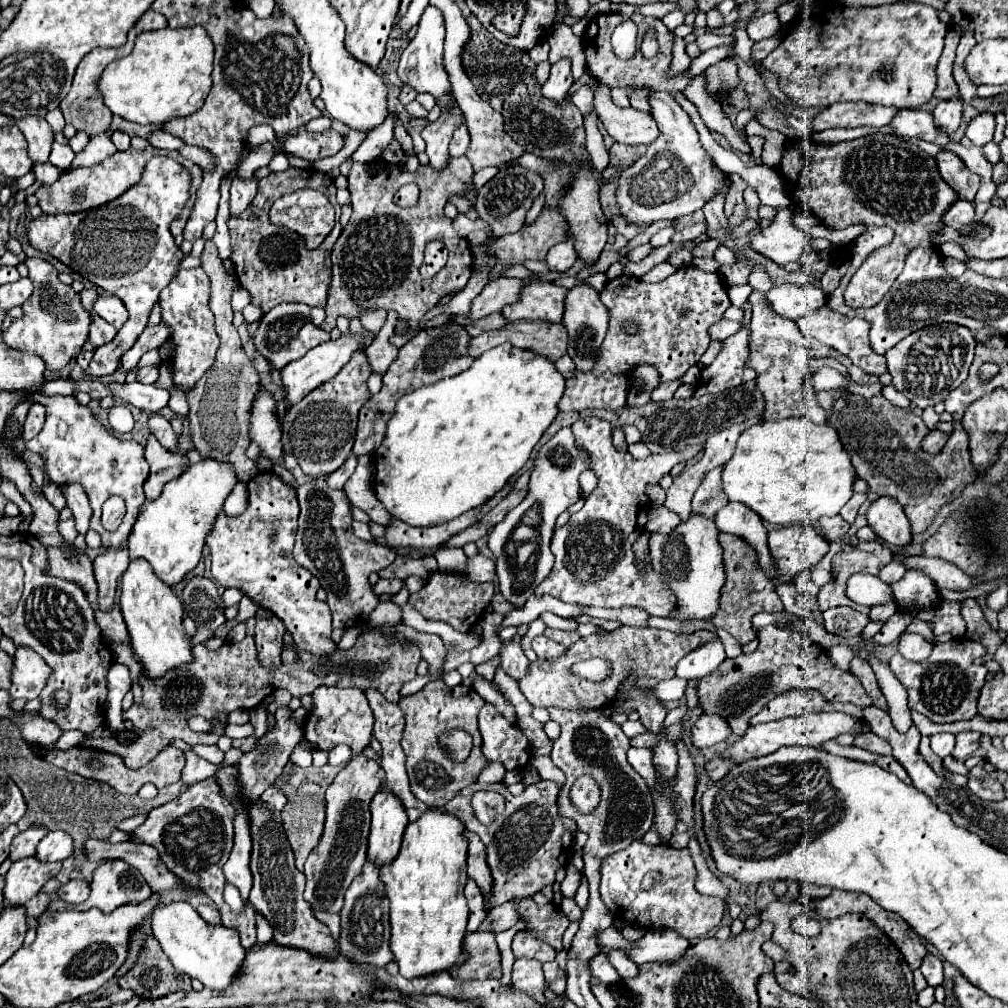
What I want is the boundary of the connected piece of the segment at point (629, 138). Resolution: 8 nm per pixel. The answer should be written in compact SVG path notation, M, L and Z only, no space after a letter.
M610 101L598 105L598 117L616 143L650 145L660 133L650 113L642 113L632 107L620 109Z

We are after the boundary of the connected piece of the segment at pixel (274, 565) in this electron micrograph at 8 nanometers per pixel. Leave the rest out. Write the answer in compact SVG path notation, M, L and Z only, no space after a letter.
M258 473L248 481L248 509L238 517L216 515L216 523L206 537L212 557L212 575L224 587L244 591L258 607L272 611L284 621L296 647L328 655L336 649L330 639L332 617L326 603L316 601L320 583L308 569L298 565L292 557L298 517L296 493L274 473Z

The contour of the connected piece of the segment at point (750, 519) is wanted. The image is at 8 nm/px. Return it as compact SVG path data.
M730 501L716 513L714 521L720 531L744 537L744 541L748 541L758 551L758 561L760 561L760 567L766 571L766 577L768 579L774 577L772 557L768 557L768 543L766 543L768 531L760 521L760 517L752 513L752 509L748 509L744 503Z

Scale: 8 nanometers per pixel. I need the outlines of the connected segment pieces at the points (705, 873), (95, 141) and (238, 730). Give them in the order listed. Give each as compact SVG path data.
M694 837L690 839L690 847L688 847L688 849L690 849L690 853L692 853L692 859L694 859L696 871L698 871L696 889L700 889L700 893L704 893L704 895L716 895L716 897L728 901L728 897L730 897L728 887L724 887L724 885L720 883L720 879L710 873L710 869L706 867L704 857L700 855L700 847L698 847L698 843L696 843Z
M98 133L90 139L90 143L84 147L84 151L80 151L74 161L70 163L68 169L62 169L62 173L68 173L70 169L78 169L78 167L92 167L100 161L104 161L106 157L114 155L116 153L116 147L112 145L110 137L106 133Z
M246 723L244 725L229 724L225 728L224 735L232 739L242 739L253 735L253 733L254 727L250 723Z

